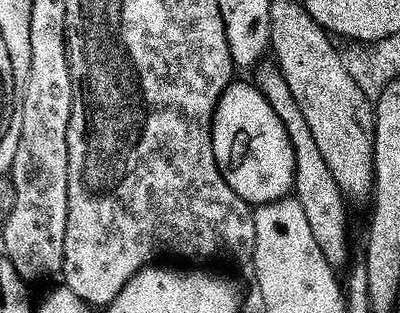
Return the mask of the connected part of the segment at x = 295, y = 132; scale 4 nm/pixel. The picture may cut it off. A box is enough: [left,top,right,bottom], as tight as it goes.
[254,63,349,267]

